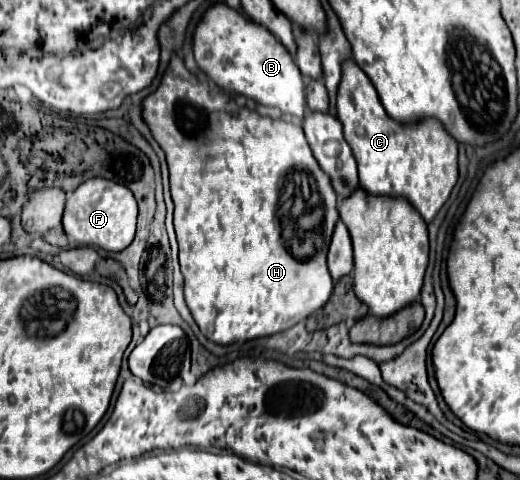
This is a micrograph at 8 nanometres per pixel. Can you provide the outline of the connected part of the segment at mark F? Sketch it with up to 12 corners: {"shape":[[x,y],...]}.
{"shape":[[89,179],[67,199],[67,237],[123,251],[137,201],[125,185]]}

